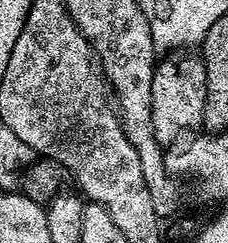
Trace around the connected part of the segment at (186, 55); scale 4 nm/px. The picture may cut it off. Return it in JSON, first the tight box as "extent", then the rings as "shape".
{"extent":[151,52,207,147],"shape":[[[172,52],[170,55],[164,56],[155,67],[151,84],[153,135],[164,147],[170,147],[178,137],[185,136],[184,138],[186,138],[192,131],[198,130],[203,123],[205,91],[207,90],[205,87],[205,67],[202,56],[195,54],[194,57],[191,53],[194,52]]]}

